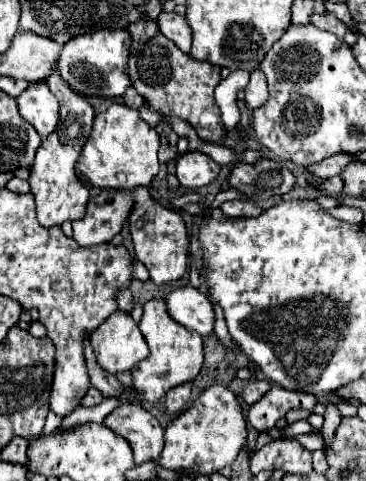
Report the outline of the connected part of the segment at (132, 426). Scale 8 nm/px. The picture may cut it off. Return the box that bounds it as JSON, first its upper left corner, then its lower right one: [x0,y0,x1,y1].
[104,403,164,465]

